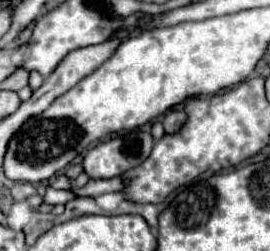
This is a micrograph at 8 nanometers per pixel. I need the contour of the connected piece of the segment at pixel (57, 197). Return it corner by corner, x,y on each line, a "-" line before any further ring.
48,188
46,194
42,196
42,202
44,204
50,204
50,206
56,206
56,204
66,204
68,200
76,198
76,194
68,192
68,190
54,190
54,188

